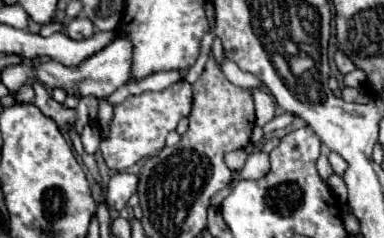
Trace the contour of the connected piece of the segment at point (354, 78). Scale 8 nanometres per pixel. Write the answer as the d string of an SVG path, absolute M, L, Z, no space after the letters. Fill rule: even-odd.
M355 69L343 77L343 85L347 85L347 87L361 87L363 83L365 83L365 73L361 73L359 69Z

